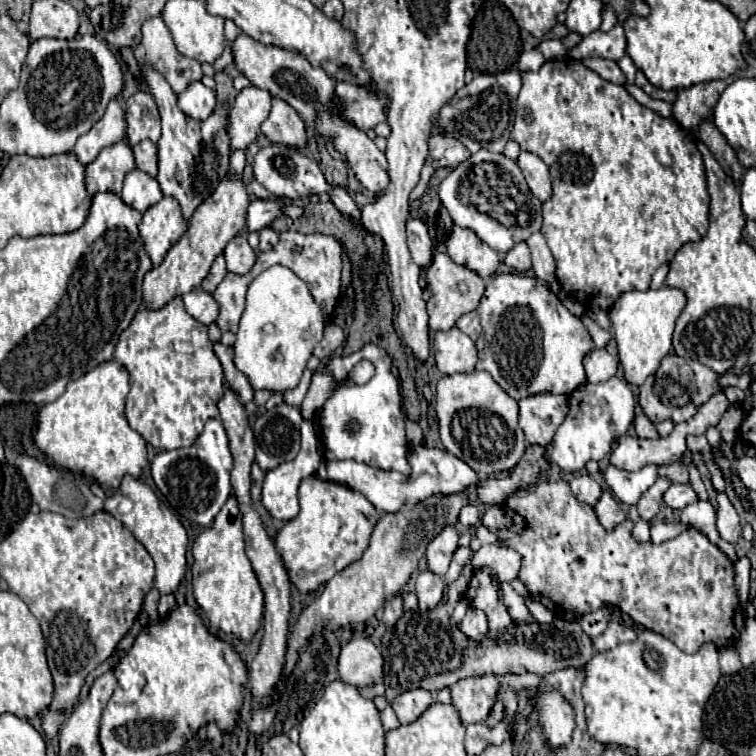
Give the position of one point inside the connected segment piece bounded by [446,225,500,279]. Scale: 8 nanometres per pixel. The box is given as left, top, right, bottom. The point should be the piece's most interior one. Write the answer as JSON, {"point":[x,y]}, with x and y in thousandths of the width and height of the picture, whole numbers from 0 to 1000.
{"point":[614,327]}

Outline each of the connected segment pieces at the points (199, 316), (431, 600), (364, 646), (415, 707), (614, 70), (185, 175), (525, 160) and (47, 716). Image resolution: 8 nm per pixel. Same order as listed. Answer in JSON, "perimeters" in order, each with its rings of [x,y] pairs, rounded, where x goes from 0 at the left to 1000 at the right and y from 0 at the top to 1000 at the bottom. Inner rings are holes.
{"perimeters":[[[[251,385],[243,390],[243,403],[246,411],[265,427],[278,430],[288,419],[288,403],[280,393],[280,388],[267,388],[267,385]]],[[[558,755],[550,766],[550,787],[553,787],[553,795],[556,795],[556,806],[563,808],[563,806],[574,806],[585,790],[587,790],[587,779],[590,779],[590,771],[582,761],[571,758],[571,755]]],[[[484,843],[463,845],[447,869],[447,893],[455,903],[484,909],[508,893],[505,866]]],[[[545,911],[545,914],[534,914],[532,919],[526,919],[519,927],[519,938],[524,940],[526,954],[532,959],[537,959],[537,956],[545,956],[548,951],[553,951],[566,938],[569,930],[571,930],[571,919],[566,914]]],[[[778,75],[778,78],[770,78],[770,83],[772,83],[780,94],[791,97],[796,104],[802,104],[802,107],[807,107],[807,110],[815,110],[815,112],[825,112],[825,110],[828,110],[828,102],[825,102],[825,97],[820,94],[820,89],[817,89],[815,81],[796,78],[796,75]]],[[[188,83],[185,89],[188,104],[198,115],[198,123],[204,134],[209,136],[212,157],[214,157],[214,181],[209,187],[209,242],[217,258],[230,261],[238,274],[241,284],[249,292],[259,274],[278,258],[278,250],[302,231],[302,210],[304,210],[304,184],[299,176],[302,157],[278,163],[278,181],[270,181],[267,160],[249,157],[241,152],[233,142],[233,123],[225,118],[220,104],[196,83]]],[[[688,200],[685,221],[690,224],[690,231],[693,231],[701,253],[714,266],[728,263],[730,247],[728,247],[728,226],[725,226],[722,216],[709,202],[704,202],[704,200]]],[[[58,940],[56,943],[56,975],[58,980],[69,980],[69,975],[77,970],[79,959],[85,956],[85,946],[77,943],[77,940]]]]}

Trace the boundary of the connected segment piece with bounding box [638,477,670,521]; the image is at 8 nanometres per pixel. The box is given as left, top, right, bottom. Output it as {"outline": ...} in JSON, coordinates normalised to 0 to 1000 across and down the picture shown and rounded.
{"outline":[[[873,631],[844,663],[844,679],[849,687],[862,689],[873,676],[876,676],[876,655],[881,652],[881,647],[886,644],[886,634],[884,631]]]}

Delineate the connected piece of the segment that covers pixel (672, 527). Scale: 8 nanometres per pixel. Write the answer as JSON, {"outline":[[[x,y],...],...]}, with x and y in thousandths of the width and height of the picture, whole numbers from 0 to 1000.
{"outline":[[[868,689],[868,692],[862,692],[862,716],[865,718],[876,718],[881,713],[889,713],[889,710],[899,708],[902,702],[907,702],[913,697],[915,694],[899,692],[899,689],[889,689],[889,692],[884,692],[884,689]]]}

